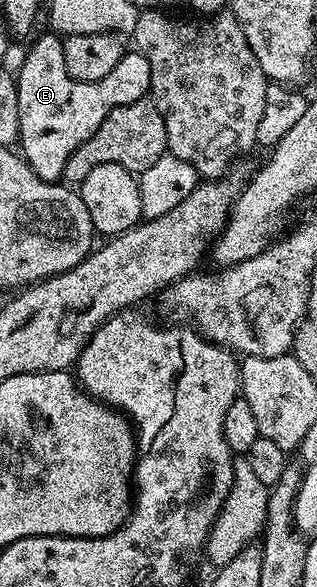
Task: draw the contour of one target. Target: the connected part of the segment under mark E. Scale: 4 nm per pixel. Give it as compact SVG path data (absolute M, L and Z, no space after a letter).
M54 32L45 33L29 43L30 51L22 67L16 70L20 100L18 142L22 146L21 157L26 159L32 172L45 182L58 182L68 164L68 156L72 156L72 152L76 152L76 148L104 124L108 112L124 104L141 102L149 95L152 68L148 68L148 60L144 60L142 54L127 52L104 80L72 80L68 68L64 68L62 38Z

